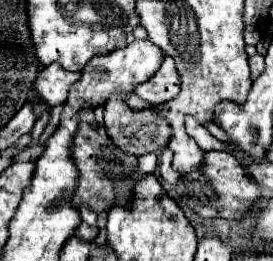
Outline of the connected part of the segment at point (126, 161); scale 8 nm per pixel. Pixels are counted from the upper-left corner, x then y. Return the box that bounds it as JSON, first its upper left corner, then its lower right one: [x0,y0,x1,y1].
[69,123,145,215]

